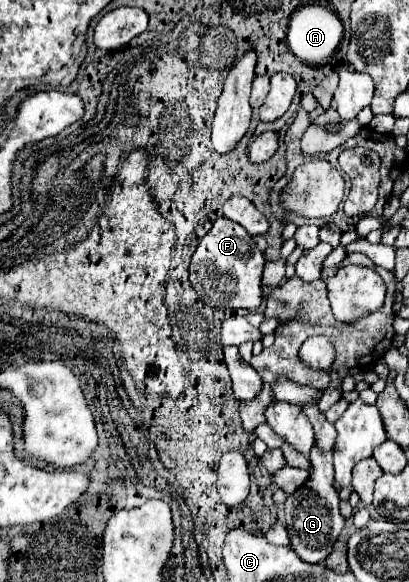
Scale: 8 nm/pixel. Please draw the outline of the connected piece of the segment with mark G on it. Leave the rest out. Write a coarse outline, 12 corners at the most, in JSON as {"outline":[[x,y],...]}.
{"outline":[[316,403],[302,407],[316,431],[310,479],[288,495],[292,549],[324,561],[344,527],[332,487],[336,429]]}

